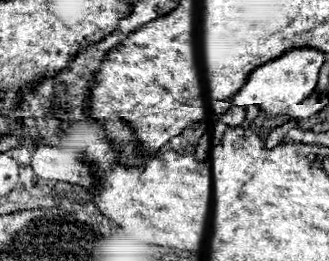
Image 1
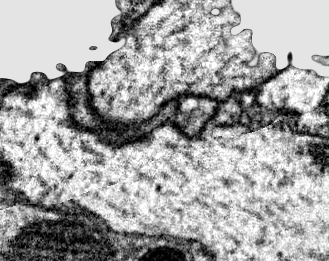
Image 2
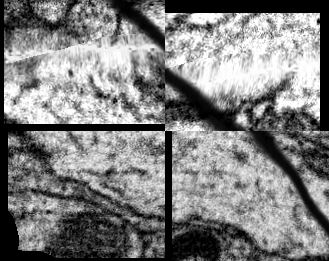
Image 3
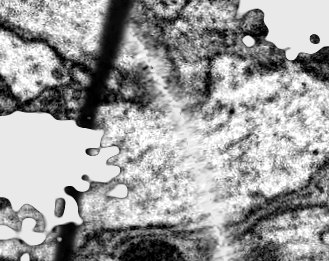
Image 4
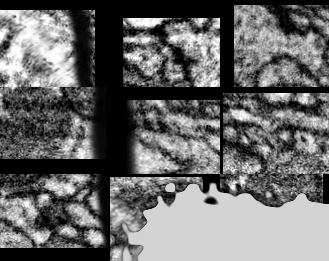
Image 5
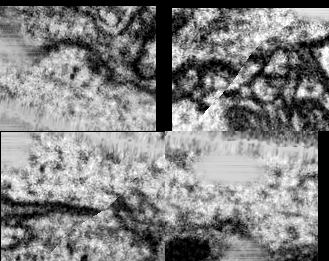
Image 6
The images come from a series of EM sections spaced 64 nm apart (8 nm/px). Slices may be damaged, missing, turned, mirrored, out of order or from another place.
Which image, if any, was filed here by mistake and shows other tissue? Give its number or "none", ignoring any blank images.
5

